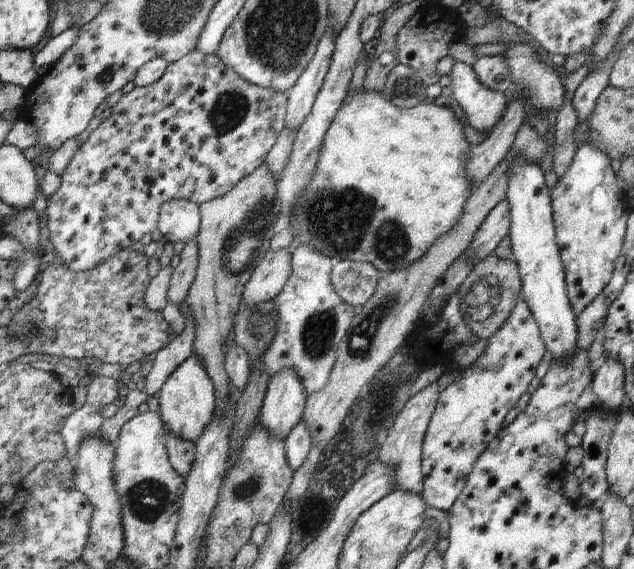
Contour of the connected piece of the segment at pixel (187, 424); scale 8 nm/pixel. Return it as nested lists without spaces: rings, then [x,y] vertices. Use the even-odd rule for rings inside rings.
[[[195,351],[163,383],[163,387],[159,391],[158,404],[157,413],[164,429],[195,444],[215,411],[215,389],[205,371],[203,361]]]

